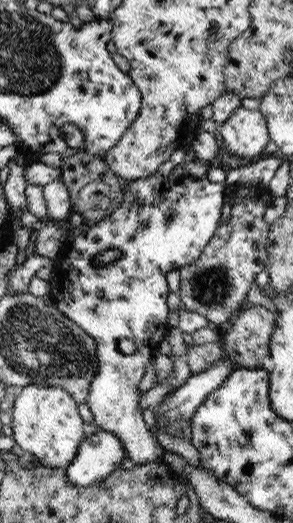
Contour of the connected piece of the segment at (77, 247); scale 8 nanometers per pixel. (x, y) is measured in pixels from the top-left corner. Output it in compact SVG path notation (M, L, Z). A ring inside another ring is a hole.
M156 172L150 177L129 181L123 189L124 201L106 219L96 223L83 222L78 229L72 229L69 219L62 221L65 246L51 263L53 271L48 281L49 295L61 312L95 339L99 362L96 375L90 382L90 393L85 405L91 410L98 430L120 437L128 459L135 465L162 461L166 455L163 446L150 434L146 422L140 416L142 410L138 408L142 396L139 392L140 379L146 374L146 364L152 360L154 348L158 348L158 344L168 336L170 328L166 274L196 262L203 254L204 248L219 228L229 189L225 182L211 182L206 176L194 177L184 173L175 175L173 172L164 176ZM110 248L120 252L118 259L110 263L94 261L100 252ZM122 338L134 342L136 349L132 354L121 354L118 341Z

